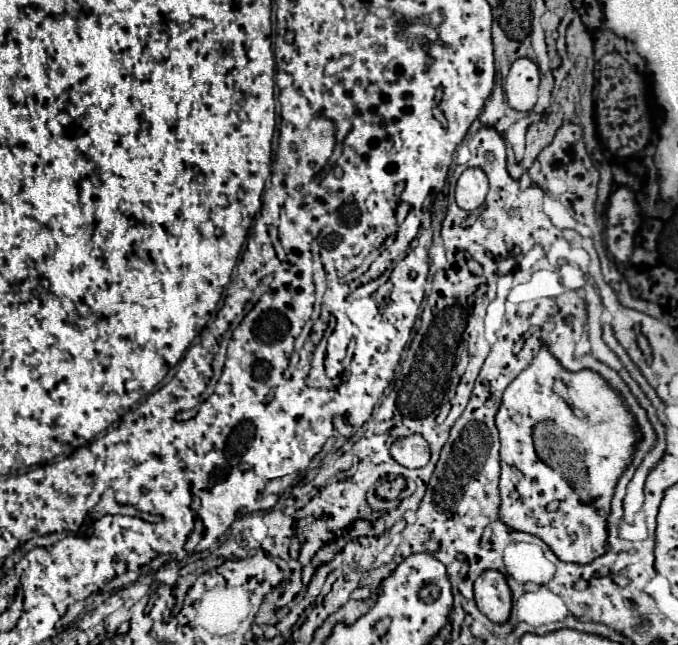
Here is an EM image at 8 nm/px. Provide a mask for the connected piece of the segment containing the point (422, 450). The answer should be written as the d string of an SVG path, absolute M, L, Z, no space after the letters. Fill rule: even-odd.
M414 434L414 436L406 436L402 440L396 440L392 444L390 454L394 456L396 462L400 462L406 468L422 468L430 460L428 442L420 434Z

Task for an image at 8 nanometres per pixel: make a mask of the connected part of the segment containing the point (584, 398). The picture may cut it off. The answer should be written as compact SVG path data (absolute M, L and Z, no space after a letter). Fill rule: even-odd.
M542 346L532 364L504 390L502 404L496 412L496 426L502 444L500 520L514 530L538 536L562 562L590 564L598 556L606 554L608 516L614 488L622 472L632 464L636 444L642 440L640 426L622 402L622 396L598 372L590 368L570 372L550 354L548 346ZM552 382L564 384L566 398L552 398ZM540 418L560 422L567 434L573 434L584 444L584 454L588 454L588 482L592 482L592 490L600 494L600 502L596 502L596 506L584 506L572 490L556 490L556 482L552 482L556 474L550 472L550 466L540 462L534 448L533 427L540 422ZM552 500L560 500L560 508L556 512L546 510Z

